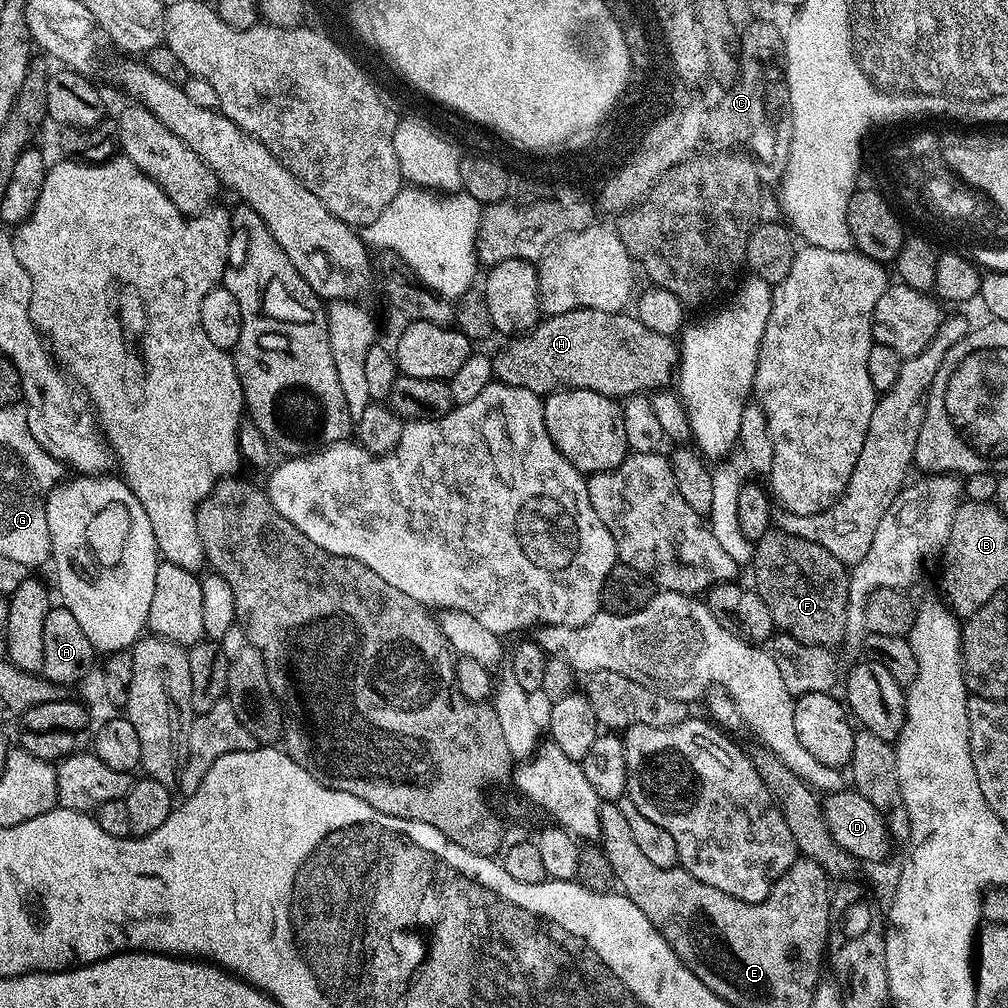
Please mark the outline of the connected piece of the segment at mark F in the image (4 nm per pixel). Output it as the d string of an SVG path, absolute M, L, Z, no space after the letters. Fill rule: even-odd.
M770 530L755 541L750 569L756 579L754 590L766 602L772 615L772 623L783 635L798 638L803 644L817 644L832 648L840 639L845 639L847 626L847 594L849 569L830 550L822 550L818 542L806 542L794 534Z

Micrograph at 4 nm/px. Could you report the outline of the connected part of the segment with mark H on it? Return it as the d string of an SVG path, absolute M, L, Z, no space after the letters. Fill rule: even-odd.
M575 308L566 314L541 319L528 333L509 339L500 353L495 353L492 370L495 379L502 384L518 386L543 398L550 392L561 392L563 388L594 390L603 396L631 398L649 390L664 390L673 383L678 372L678 344L671 336L654 334L634 314L627 311L607 312Z

